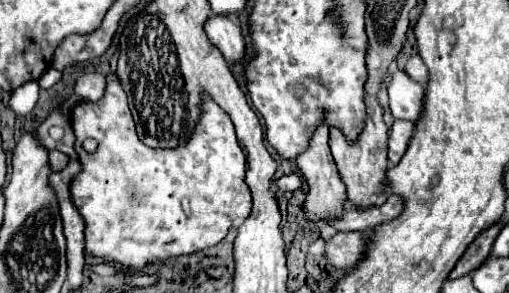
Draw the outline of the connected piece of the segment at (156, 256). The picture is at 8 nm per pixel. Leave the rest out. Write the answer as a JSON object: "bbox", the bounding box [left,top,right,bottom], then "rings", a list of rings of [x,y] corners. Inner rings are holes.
{"bbox":[69,72,251,272],"rings":[[[109,72],[105,94],[99,104],[73,106],[71,126],[75,132],[75,152],[81,172],[73,176],[69,192],[75,208],[85,222],[85,252],[119,264],[123,270],[139,272],[153,262],[195,254],[219,244],[237,220],[245,220],[251,212],[251,192],[245,184],[245,154],[235,138],[229,114],[225,114],[207,94],[201,96],[201,114],[191,138],[177,148],[153,150],[145,146],[135,132],[127,94],[115,72]],[[85,138],[97,140],[97,150],[87,154],[81,148]]]}

